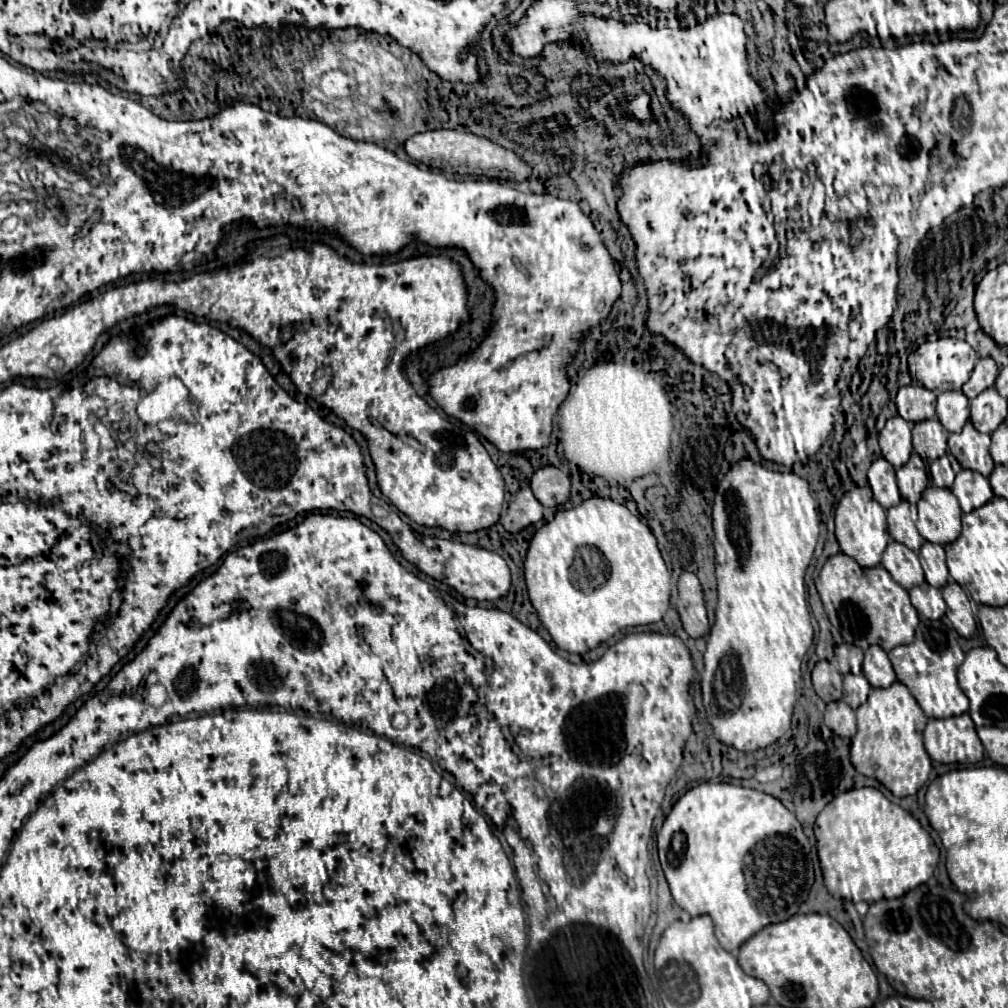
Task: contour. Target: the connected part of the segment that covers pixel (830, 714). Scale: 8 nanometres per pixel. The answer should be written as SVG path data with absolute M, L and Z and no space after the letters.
M832 701L826 705L824 723L840 737L856 735L856 713L844 701Z

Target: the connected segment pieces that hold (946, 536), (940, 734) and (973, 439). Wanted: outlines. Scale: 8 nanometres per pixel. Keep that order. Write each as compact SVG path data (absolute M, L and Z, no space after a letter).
M930 485L918 503L916 527L926 541L946 545L960 535L960 517L962 511L952 491Z
M968 713L948 719L930 719L923 731L923 742L930 757L940 763L978 763L984 757L982 741L978 739L974 721L970 719Z
M968 421L960 433L952 433L948 437L948 449L958 459L964 469L972 469L988 477L994 469L994 461L990 457L990 435L980 433Z

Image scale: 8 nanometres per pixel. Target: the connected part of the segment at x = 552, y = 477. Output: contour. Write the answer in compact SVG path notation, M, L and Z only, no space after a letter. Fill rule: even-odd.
M546 465L540 467L532 479L530 479L530 487L532 493L536 495L536 499L550 509L556 509L558 505L566 503L570 497L570 479L564 471L560 471L558 467Z

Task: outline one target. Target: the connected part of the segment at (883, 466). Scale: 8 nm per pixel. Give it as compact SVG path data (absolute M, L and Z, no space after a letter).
M876 459L868 471L868 481L874 491L874 499L884 507L890 509L900 503L900 491L896 485L896 469L886 459Z

